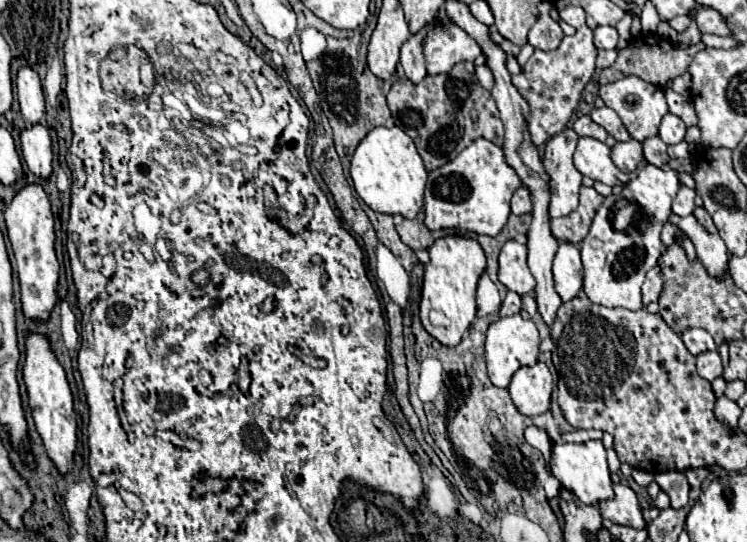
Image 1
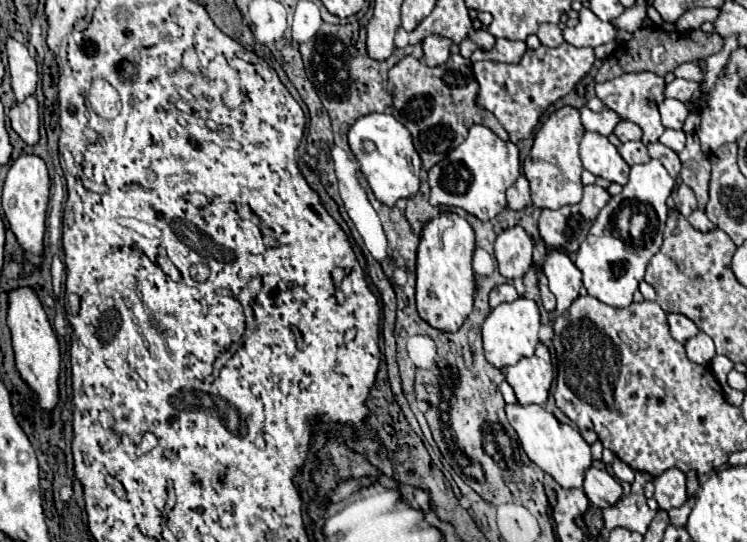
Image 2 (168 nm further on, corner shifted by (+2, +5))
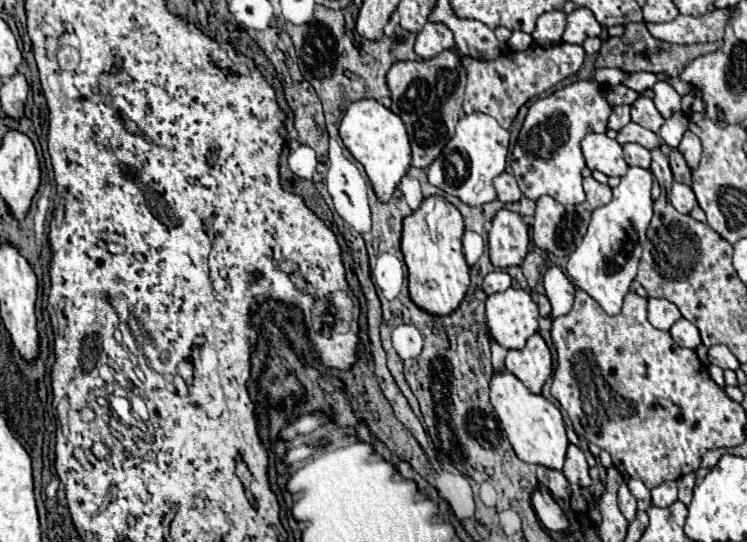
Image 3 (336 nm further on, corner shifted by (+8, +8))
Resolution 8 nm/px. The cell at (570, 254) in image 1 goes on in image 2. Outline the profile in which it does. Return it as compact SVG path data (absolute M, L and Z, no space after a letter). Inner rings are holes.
M555 248L547 254L545 264L543 264L543 272L549 278L549 290L557 298L555 316L559 316L579 296L579 290L583 286L581 270L571 262L571 258L563 250Z

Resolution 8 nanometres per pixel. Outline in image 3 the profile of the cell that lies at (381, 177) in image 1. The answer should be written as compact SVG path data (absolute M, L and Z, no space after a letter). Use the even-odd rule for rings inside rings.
M361 99L347 107L339 127L339 135L349 153L363 165L377 199L389 201L411 163L409 137L401 117L395 115L391 109L383 107L381 103L377 103L375 99Z

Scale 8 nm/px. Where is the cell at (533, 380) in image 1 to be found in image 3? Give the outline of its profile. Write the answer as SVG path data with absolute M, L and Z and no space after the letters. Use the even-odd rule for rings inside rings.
M539 333L527 339L523 349L509 349L505 367L513 373L531 393L541 393L543 383L551 375L551 351Z

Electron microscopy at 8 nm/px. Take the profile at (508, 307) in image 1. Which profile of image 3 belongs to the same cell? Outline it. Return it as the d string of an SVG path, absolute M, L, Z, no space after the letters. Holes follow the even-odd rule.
M491 271L485 279L483 279L483 291L487 295L493 295L493 293L499 293L499 291L505 291L511 287L511 277L507 271Z

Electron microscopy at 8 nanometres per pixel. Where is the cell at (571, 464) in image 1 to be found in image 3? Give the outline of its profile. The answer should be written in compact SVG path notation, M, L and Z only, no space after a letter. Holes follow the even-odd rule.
M509 371L495 373L489 385L491 385L491 405L495 407L495 411L501 419L501 425L507 433L507 439L513 445L517 457L527 463L539 463L539 465L561 471L563 461L565 461L565 451L569 445L561 411L543 395L531 393Z

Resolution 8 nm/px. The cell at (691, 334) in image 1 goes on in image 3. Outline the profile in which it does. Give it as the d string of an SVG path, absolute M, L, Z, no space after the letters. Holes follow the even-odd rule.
M649 297L647 313L649 313L649 323L653 327L657 327L657 329L663 329L663 331L669 331L669 327L677 319L681 319L679 309L667 299L653 299L653 297Z

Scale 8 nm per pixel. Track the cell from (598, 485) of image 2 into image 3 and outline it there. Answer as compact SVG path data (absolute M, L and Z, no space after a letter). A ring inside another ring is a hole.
M569 443L569 447L567 447L567 461L563 465L563 475L567 477L569 483L575 483L579 487L589 487L593 483L589 477L585 453L573 443Z

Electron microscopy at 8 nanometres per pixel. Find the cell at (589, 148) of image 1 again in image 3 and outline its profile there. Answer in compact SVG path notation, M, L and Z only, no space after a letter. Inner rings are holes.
M589 133L581 147L591 171L597 169L607 177L623 177L627 173L629 165L623 159L623 147L615 139L599 133Z

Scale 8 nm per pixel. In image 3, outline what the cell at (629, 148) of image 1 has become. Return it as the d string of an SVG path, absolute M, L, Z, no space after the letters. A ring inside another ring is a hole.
M627 143L627 145L623 145L623 153L625 153L625 161L629 167L649 169L649 165L651 165L651 151L649 149L635 145L635 143Z

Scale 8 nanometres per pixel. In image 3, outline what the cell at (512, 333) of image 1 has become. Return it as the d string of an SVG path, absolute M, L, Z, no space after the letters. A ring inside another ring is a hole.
M509 287L503 293L493 293L487 297L487 325L489 325L489 335L503 345L505 349L523 349L525 341L539 329L539 311L537 303L533 301L531 293L525 289L515 289Z

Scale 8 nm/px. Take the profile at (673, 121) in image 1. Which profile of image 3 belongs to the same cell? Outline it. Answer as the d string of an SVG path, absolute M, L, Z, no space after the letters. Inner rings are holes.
M657 81L653 85L653 101L655 101L655 107L659 109L659 113L669 119L673 113L677 113L681 109L681 95L667 83L667 81Z

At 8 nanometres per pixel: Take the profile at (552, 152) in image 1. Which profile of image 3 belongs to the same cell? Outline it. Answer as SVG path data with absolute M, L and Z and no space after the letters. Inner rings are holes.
M581 79L553 91L547 97L535 99L527 111L511 153L511 169L523 195L531 201L537 201L541 195L549 195L563 205L583 203L585 191L581 185L581 171L585 167L585 157L581 151L581 141L591 131L607 131L611 109L613 107L605 99L605 89L595 79Z

